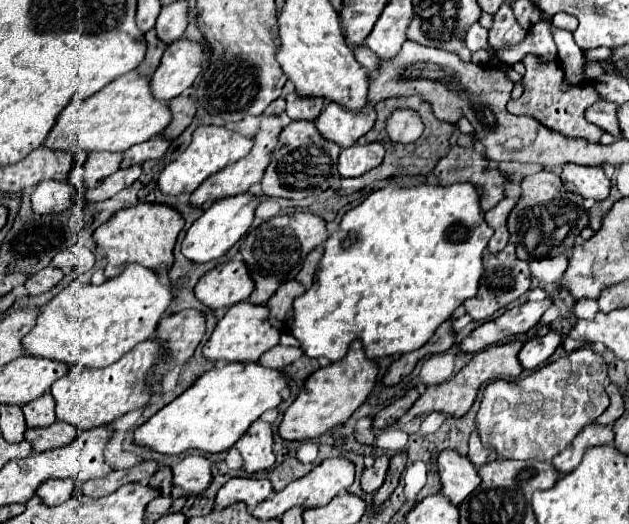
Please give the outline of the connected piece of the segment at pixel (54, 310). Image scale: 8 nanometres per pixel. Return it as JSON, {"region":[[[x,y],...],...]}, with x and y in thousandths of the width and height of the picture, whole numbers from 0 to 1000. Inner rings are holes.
{"region":[[[208,504],[186,531],[161,546],[113,538],[81,576],[75,576],[56,626],[33,645],[40,679],[78,683],[110,698],[167,702],[202,676],[215,656],[246,641],[250,618],[275,573],[275,550],[253,542],[243,515]]]}

